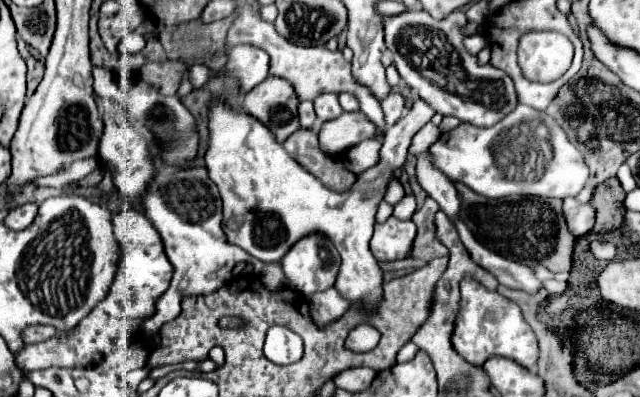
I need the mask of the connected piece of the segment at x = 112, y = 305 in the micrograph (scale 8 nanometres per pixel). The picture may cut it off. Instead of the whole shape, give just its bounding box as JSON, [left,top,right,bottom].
[16,211,174,369]

